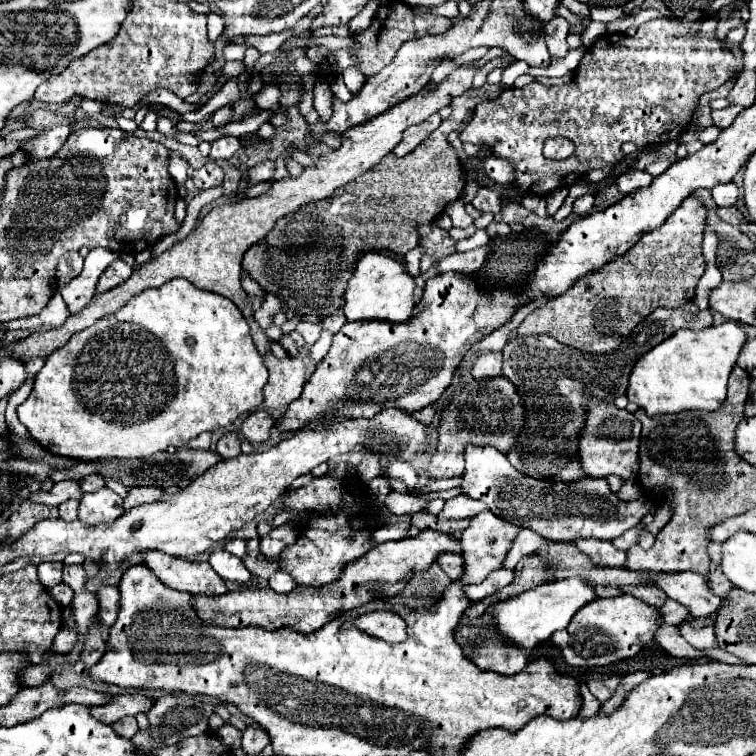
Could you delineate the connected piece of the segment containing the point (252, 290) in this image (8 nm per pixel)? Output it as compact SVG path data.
M242 269L241 284L249 295L255 295L261 299L261 302L264 301L266 292L260 288L260 285L256 281L248 276L244 269Z

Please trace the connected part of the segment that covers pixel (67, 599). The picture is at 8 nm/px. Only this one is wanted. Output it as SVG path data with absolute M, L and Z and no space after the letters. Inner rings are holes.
M58 584L50 588L50 596L60 604L60 606L68 606L72 602L72 590L66 584Z

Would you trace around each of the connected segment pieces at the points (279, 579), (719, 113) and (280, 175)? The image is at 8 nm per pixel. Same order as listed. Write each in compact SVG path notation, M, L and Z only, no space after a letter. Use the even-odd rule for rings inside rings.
M282 570L274 572L274 574L270 576L268 584L270 584L270 588L272 588L274 592L278 592L278 594L290 592L290 590L296 586L296 584L294 584L294 580L290 580L290 576L286 576L286 572L282 572Z
M728 106L724 110L714 110L712 112L712 120L714 120L714 126L718 128L726 128L734 122L734 118L744 110L746 106Z
M294 145L289 146L284 153L282 153L276 160L276 169L274 174L274 179L280 180L286 177L289 177L290 174L287 171L286 163L285 163L285 157L291 156L291 152L296 147Z

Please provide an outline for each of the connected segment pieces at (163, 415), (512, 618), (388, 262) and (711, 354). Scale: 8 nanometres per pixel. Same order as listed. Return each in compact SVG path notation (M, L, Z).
M174 278L174 280L168 280L166 284L162 284L160 288L148 288L142 294L134 296L118 312L106 316L106 320L110 322L106 330L94 330L94 326L90 326L90 330L86 328L86 330L74 334L66 346L52 352L36 376L36 382L34 382L30 396L18 406L20 422L28 428L30 436L44 450L48 450L56 456L66 456L66 458L76 458L76 460L146 458L146 456L152 456L156 452L166 450L168 446L184 446L190 438L196 438L202 432L216 432L220 428L226 428L238 420L238 414L244 416L244 414L250 414L262 406L262 388L268 382L268 370L266 370L264 360L258 354L258 350L250 338L248 322L242 318L240 310L224 296L198 290L196 286L192 286L190 282L186 282L182 278Z
M572 576L572 578L564 578L564 580L556 580L550 584L542 584L536 586L520 596L514 596L506 602L498 602L494 604L494 618L498 624L498 630L508 636L512 642L520 644L524 650L532 652L538 644L546 642L554 632L564 630L572 616L586 606L588 602L596 600L596 592L594 586L588 584L588 578L584 576Z
M380 252L364 254L348 282L344 314L350 322L356 320L386 320L386 322L406 322L414 308L414 278L408 274L406 266L392 256Z
M724 322L720 326L710 326L706 330L678 330L650 352L646 352L634 366L628 384L628 400L646 410L648 416L676 414L682 410L716 410L726 400L726 386L736 358L746 344L746 332L738 322Z

